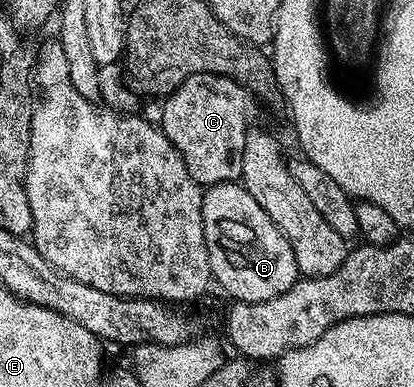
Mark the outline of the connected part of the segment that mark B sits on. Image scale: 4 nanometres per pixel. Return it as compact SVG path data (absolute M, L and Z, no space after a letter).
M239 183L226 185L213 185L204 192L203 206L201 207L201 219L205 227L205 247L209 251L209 263L211 275L216 286L220 285L229 296L235 297L236 302L264 301L273 299L298 281L301 274L297 267L297 259L293 259L293 247L289 247L289 239L265 215L265 207L249 195L249 191Z

